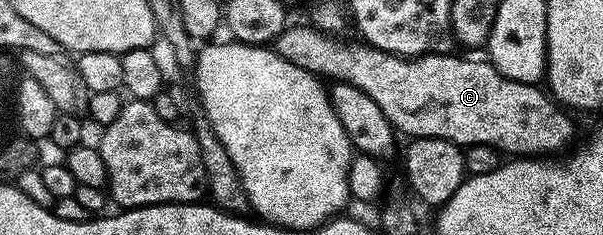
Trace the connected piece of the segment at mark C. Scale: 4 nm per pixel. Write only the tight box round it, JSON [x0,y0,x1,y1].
[274,23,576,159]

